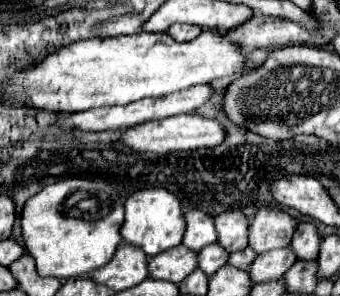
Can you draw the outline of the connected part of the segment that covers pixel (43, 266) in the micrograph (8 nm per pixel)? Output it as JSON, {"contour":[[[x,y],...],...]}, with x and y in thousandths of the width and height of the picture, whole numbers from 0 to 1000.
{"contour":[[[197,601],[162,622],[132,628],[115,655],[79,676],[62,723],[62,770],[79,851],[103,872],[109,919],[121,932],[162,932],[174,946],[262,932],[274,912],[309,899],[344,831],[356,824],[356,757],[368,743],[368,709],[356,689],[356,655],[332,649],[332,635],[309,635],[309,622],[274,622],[256,601]]]}

